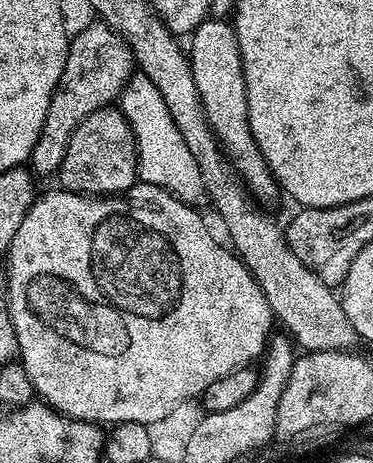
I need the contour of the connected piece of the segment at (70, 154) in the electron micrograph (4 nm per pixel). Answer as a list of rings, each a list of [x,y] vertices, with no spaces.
[[[118,106],[102,107],[85,121],[73,133],[69,149],[65,149],[65,161],[61,161],[57,172],[58,186],[65,191],[74,191],[76,195],[88,197],[110,197],[121,195],[135,186],[139,160],[135,157],[135,135],[127,118]]]

